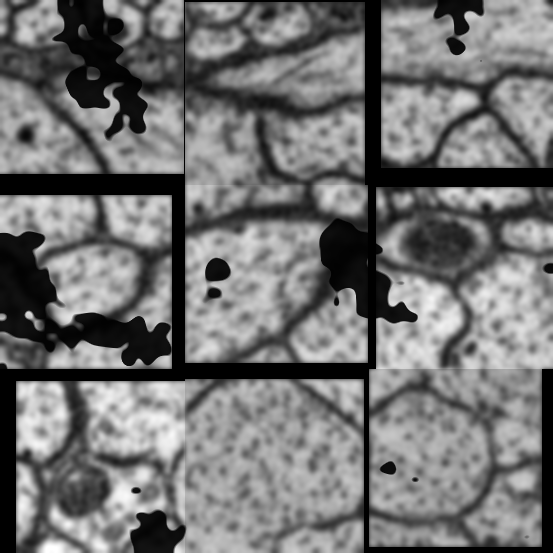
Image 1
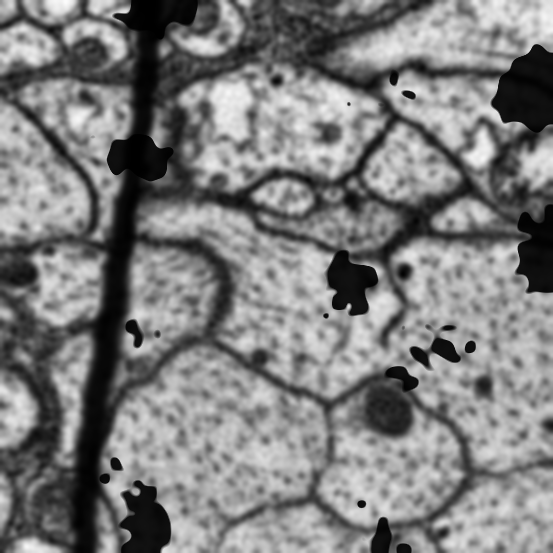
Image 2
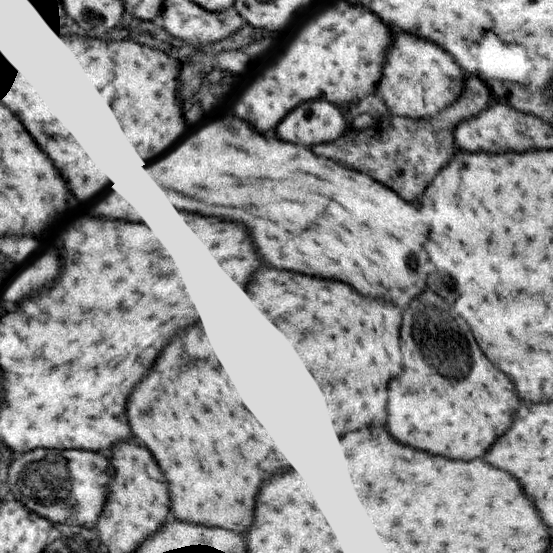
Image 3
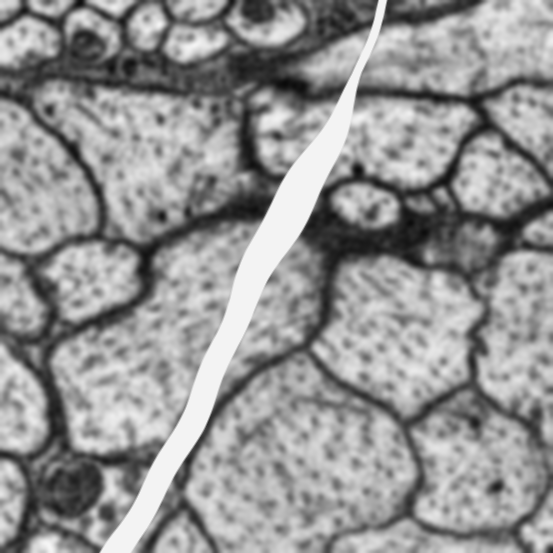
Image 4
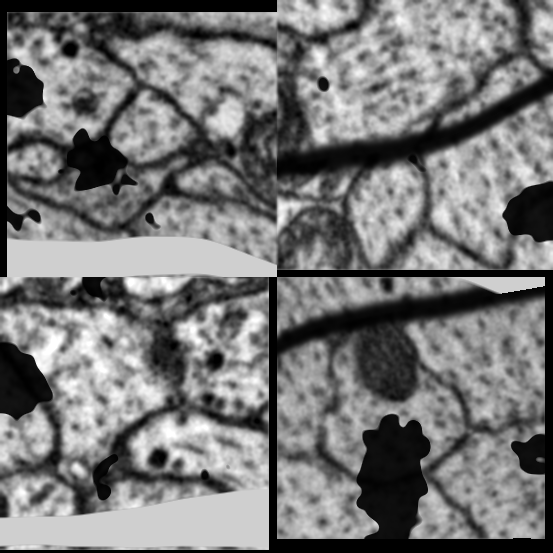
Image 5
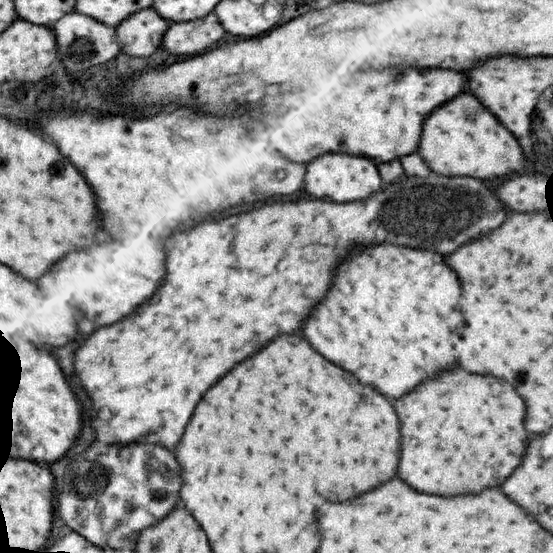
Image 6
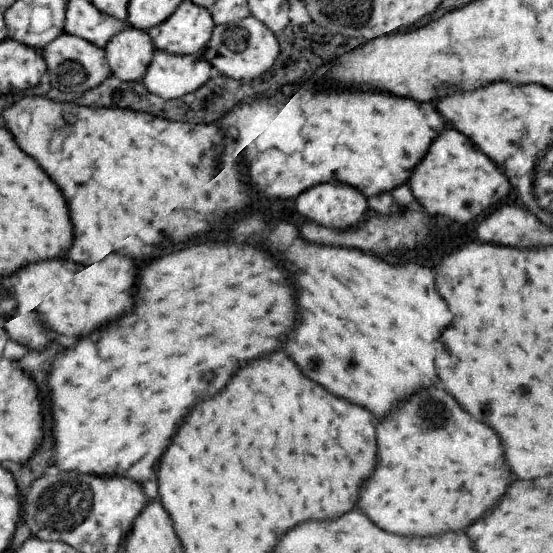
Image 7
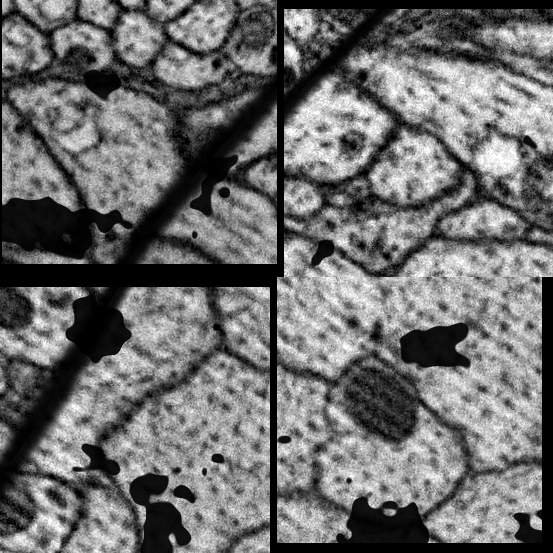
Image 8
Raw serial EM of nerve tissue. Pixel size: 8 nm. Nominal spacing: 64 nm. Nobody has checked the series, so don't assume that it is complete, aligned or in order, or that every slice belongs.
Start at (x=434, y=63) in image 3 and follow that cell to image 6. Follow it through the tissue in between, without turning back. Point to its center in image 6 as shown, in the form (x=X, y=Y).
(x=457, y=140)

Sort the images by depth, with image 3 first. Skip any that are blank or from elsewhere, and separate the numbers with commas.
3, 8, 5, 2, 7, 4, 1, 6

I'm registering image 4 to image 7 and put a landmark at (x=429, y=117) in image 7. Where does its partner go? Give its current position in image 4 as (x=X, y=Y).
(x=452, y=111)

